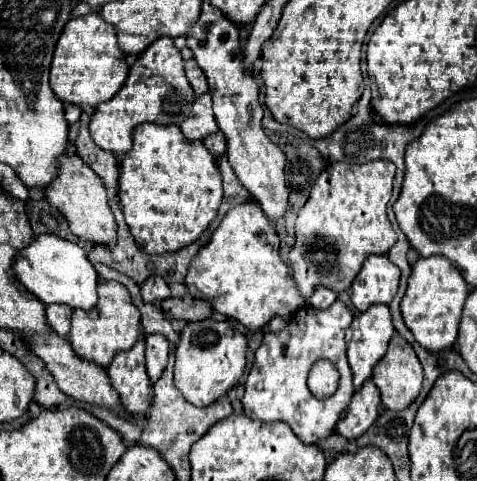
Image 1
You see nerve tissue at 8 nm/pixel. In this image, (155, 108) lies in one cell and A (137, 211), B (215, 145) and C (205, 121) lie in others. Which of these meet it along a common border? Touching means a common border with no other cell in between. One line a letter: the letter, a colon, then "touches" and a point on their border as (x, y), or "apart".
A: touches (148, 122)
B: apart
C: touches (190, 111)

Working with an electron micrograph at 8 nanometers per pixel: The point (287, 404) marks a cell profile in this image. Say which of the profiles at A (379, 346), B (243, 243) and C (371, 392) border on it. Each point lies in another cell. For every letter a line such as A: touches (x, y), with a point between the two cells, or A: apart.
A: touches (346, 354)
B: touches (296, 309)
C: touches (344, 411)

